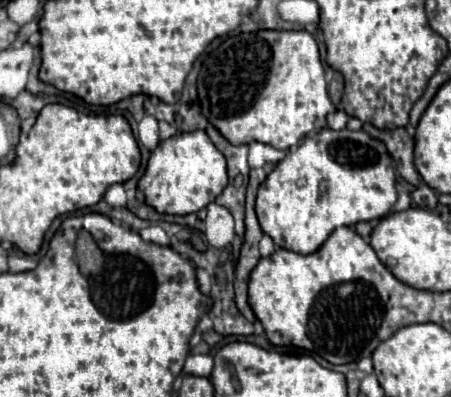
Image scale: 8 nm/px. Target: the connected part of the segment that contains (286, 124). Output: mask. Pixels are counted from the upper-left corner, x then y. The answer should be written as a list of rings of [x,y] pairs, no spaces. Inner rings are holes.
[[[256,30],[248,34],[228,36],[214,52],[206,56],[206,64],[198,76],[198,98],[206,120],[230,144],[264,142],[278,150],[288,150],[296,146],[304,136],[320,132],[326,126],[326,114],[336,110],[328,98],[324,68],[320,62],[316,40],[306,30]]]

